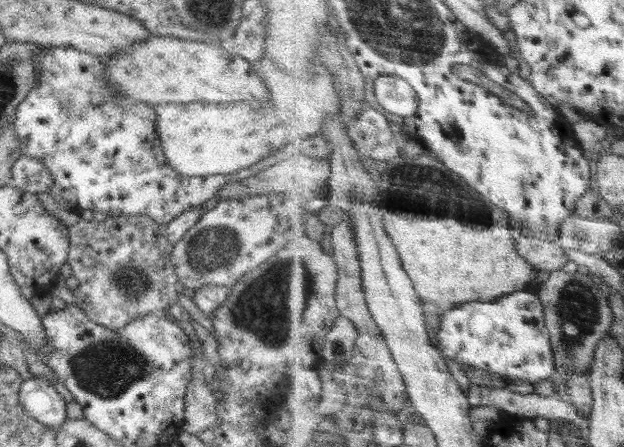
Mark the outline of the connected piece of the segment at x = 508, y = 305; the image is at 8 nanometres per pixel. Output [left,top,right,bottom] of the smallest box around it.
[437,289,557,382]

